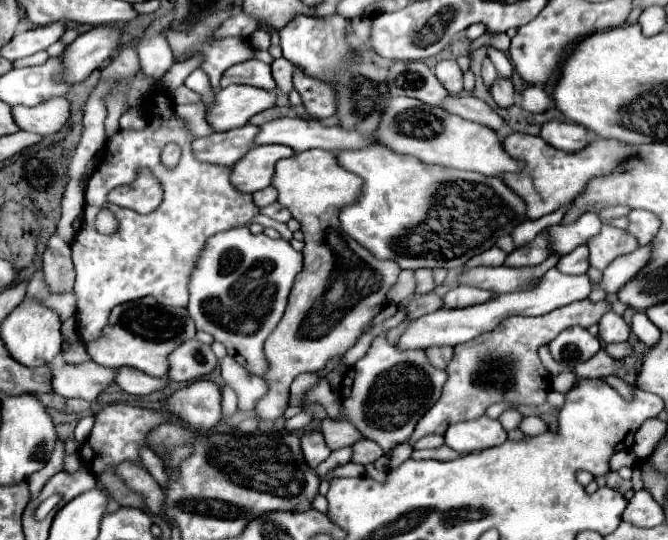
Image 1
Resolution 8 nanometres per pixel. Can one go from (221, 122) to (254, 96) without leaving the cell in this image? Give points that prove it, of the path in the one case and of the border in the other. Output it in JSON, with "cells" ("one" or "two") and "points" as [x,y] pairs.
{"cells":"one","points":[[234,105]]}

